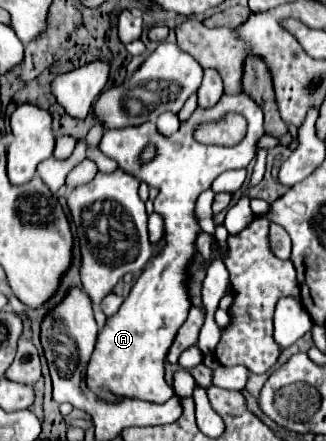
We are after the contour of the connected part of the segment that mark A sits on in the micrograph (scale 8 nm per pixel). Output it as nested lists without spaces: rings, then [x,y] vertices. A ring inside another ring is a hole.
[[[224,94],[220,102],[210,110],[196,110],[192,118],[180,126],[180,130],[172,138],[164,138],[156,132],[154,122],[146,122],[142,126],[126,126],[126,128],[110,128],[104,132],[98,150],[108,158],[116,160],[122,170],[130,170],[134,176],[144,180],[148,186],[156,186],[160,190],[154,200],[154,210],[164,216],[166,226],[166,246],[152,260],[150,266],[142,270],[138,280],[134,282],[128,298],[122,302],[120,310],[110,316],[104,328],[98,334],[96,350],[88,364],[86,386],[90,390],[106,388],[114,396],[120,398],[136,398],[154,404],[162,404],[174,394],[174,390],[164,380],[164,360],[168,348],[174,342],[178,328],[184,324],[190,300],[186,294],[186,276],[184,270],[194,254],[194,240],[200,232],[200,226],[194,218],[194,204],[200,192],[208,190],[216,176],[226,170],[246,168],[250,160],[256,156],[256,140],[264,134],[262,128],[262,110],[256,106],[252,98],[246,94]],[[224,114],[242,114],[248,122],[248,130],[242,142],[236,146],[206,146],[194,138],[196,126],[206,122],[218,122]],[[152,144],[156,154],[150,162],[142,162],[144,148]]]

